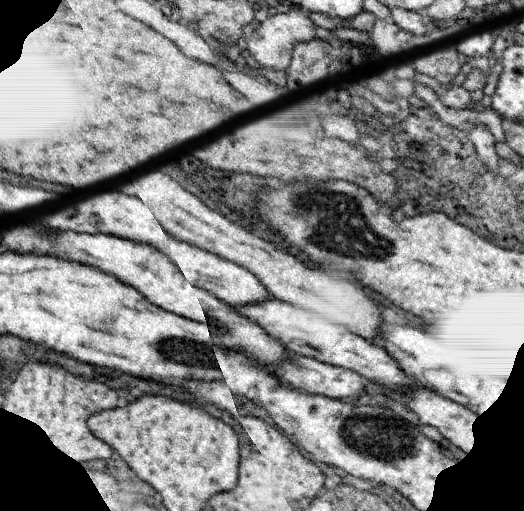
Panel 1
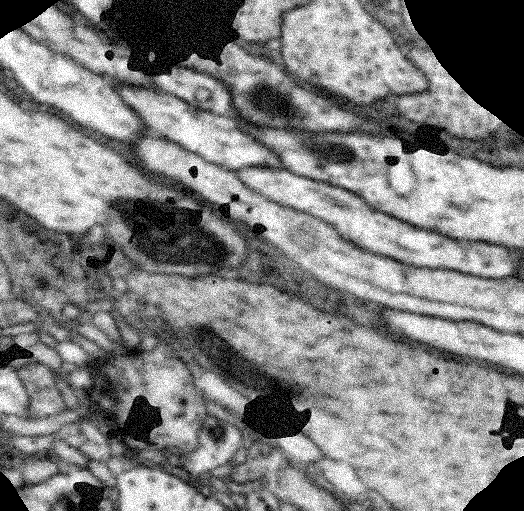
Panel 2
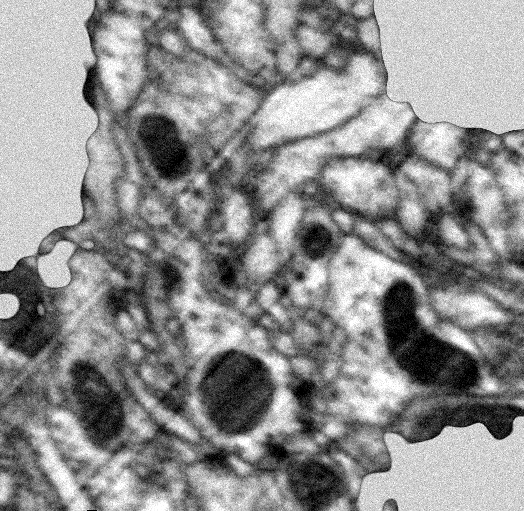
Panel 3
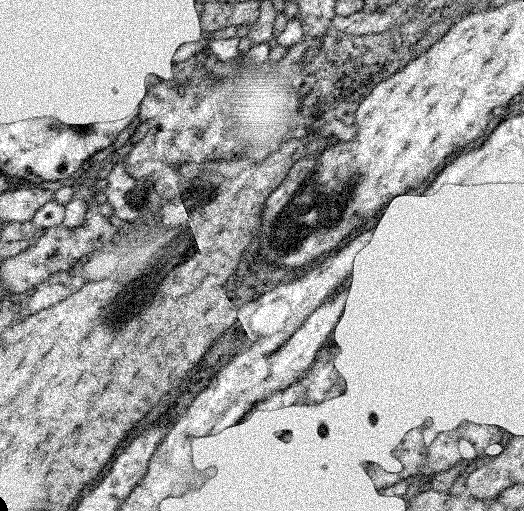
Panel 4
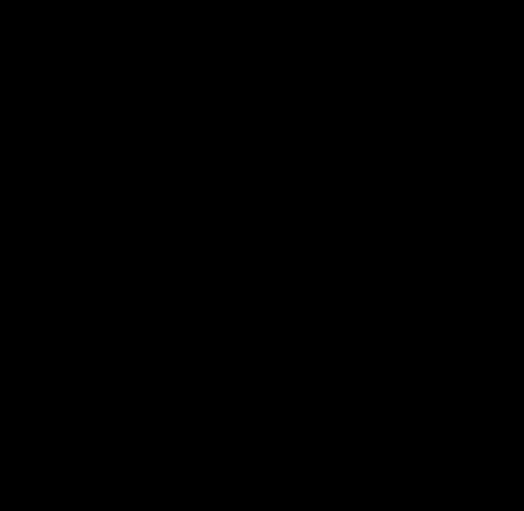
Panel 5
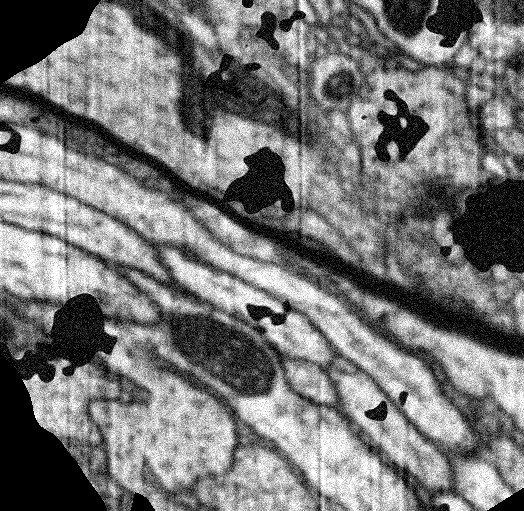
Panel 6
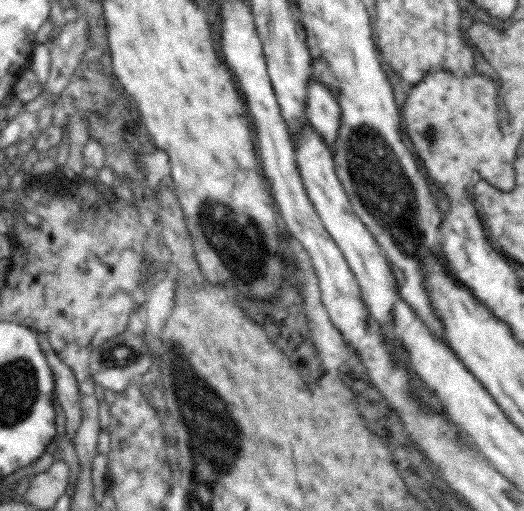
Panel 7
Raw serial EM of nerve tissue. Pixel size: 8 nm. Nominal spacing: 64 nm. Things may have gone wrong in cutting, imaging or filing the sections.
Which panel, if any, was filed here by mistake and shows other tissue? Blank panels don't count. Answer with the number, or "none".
3

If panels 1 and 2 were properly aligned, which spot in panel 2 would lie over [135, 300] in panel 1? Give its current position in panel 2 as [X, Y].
[373, 201]

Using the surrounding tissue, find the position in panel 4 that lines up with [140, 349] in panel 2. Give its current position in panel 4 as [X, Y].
[228, 124]

